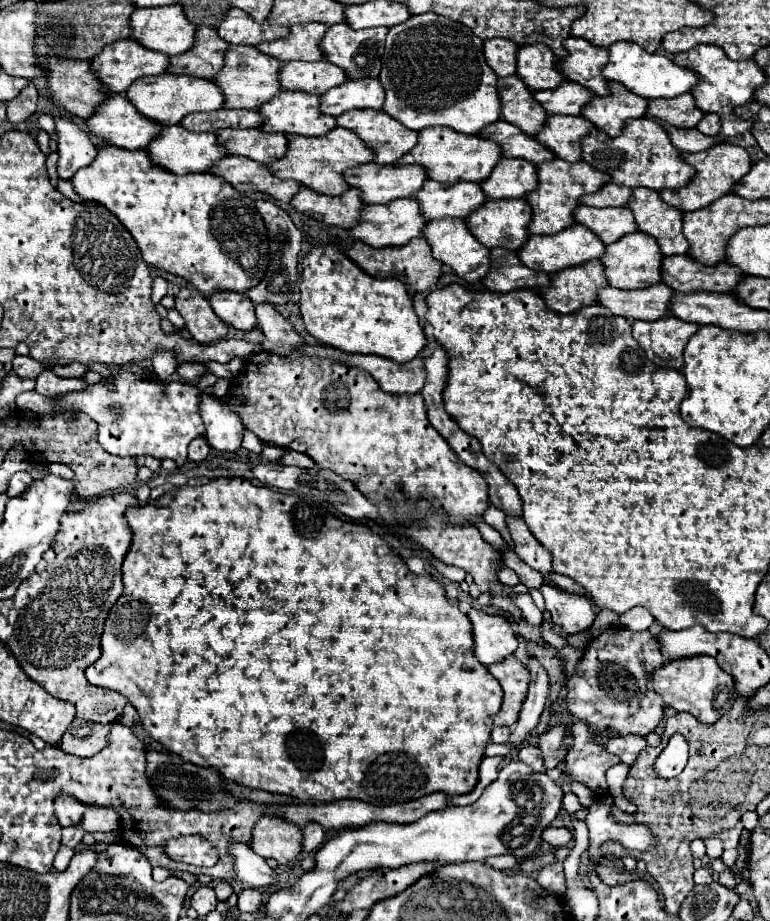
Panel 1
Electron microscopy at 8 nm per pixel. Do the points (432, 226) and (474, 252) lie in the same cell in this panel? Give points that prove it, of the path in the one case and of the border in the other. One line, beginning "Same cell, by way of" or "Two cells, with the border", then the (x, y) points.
Same cell, by way of (443, 245), (473, 254)

